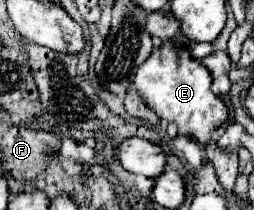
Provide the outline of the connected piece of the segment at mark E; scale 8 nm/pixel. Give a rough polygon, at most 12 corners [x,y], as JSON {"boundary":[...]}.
{"boundary":[[164,42],[132,86],[178,136],[210,144],[232,110],[186,48]]}

